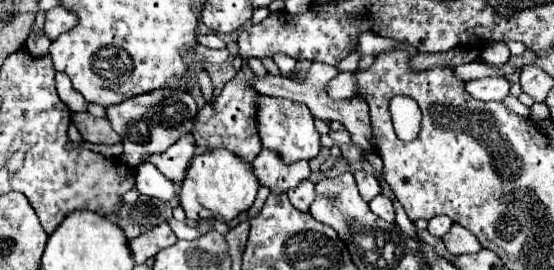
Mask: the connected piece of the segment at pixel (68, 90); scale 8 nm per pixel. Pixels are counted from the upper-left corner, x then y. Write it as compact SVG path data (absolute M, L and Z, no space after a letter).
M56 73L56 89L58 89L58 95L60 99L70 107L70 111L78 113L78 111L86 111L86 99L74 91L72 83L70 83L70 77L66 73Z

